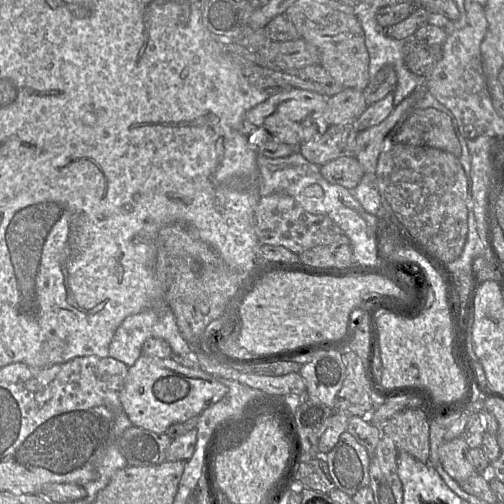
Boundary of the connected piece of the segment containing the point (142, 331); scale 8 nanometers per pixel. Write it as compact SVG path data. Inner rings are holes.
M166 301L157 302L155 306L132 314L124 319L116 329L109 346L109 356L124 363L126 366L132 366L142 354L144 342L151 337L165 340L171 347L174 354L194 358L193 350L182 337L175 316L167 305Z

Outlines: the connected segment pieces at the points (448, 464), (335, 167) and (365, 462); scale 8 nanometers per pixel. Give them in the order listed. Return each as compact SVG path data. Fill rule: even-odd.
M463 435L440 447L440 463L457 482L463 482L478 473L469 456L469 450Z
M343 156L320 166L320 173L331 184L353 189L363 177L364 170L355 157Z
M347 430L324 457L339 490L353 497L360 489L369 486L369 453Z

